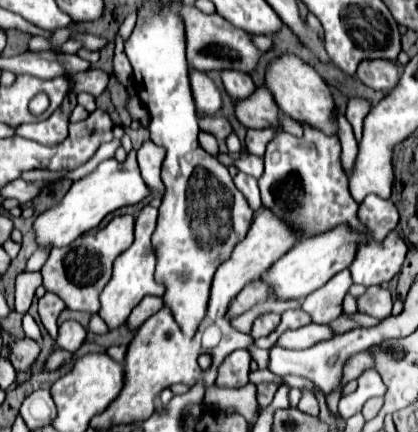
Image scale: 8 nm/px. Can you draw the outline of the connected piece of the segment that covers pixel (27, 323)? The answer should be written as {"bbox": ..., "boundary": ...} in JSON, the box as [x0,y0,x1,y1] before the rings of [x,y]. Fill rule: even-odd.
{"bbox":[22,313,41,342],"boundary":[[[26,313],[22,319],[22,327],[25,332],[25,336],[41,342],[41,330],[37,326],[37,322],[31,318],[29,313]]]}

